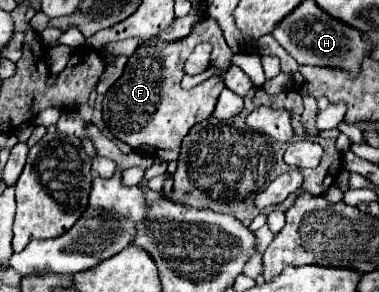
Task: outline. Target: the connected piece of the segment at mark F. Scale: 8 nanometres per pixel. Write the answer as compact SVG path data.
M205 18L205 22L201 22L201 26L197 26L197 30L193 30L193 34L189 34L189 38L183 38L181 42L169 44L153 36L137 48L137 52L129 58L123 76L107 90L103 98L103 120L115 138L129 144L137 152L145 152L165 162L179 158L181 140L197 122L211 116L217 98L225 88L221 86L219 76L213 76L211 80L191 90L183 90L179 86L183 78L185 58L199 42L209 42L213 46L211 66L217 66L223 72L229 70L229 58L233 56L233 52L227 46L223 32L213 18Z

